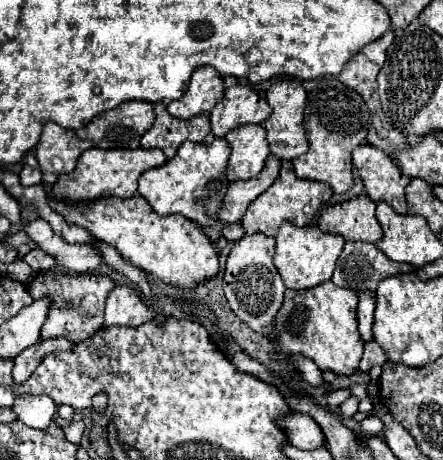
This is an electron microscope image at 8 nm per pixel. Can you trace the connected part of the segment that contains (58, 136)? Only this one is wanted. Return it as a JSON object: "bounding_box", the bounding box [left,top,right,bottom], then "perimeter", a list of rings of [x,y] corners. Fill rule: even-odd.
{"bounding_box":[36,122,78,174],"perimeter":[[[46,122],[42,138],[36,146],[36,158],[42,172],[66,174],[72,172],[78,162],[78,138],[72,130]]]}

